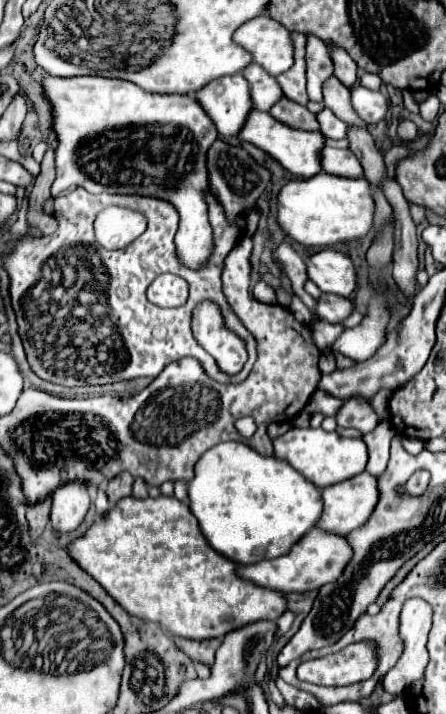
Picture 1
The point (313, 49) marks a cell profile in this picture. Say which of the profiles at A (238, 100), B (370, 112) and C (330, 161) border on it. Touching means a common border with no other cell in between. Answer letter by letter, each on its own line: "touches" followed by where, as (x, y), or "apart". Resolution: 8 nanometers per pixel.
A: apart
B: apart
C: apart

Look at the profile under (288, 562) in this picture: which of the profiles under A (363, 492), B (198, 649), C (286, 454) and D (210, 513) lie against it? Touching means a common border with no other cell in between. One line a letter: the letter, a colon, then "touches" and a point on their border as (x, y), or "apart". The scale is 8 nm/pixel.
A: touches (329, 532)
B: apart
C: apart
D: touches (279, 555)

